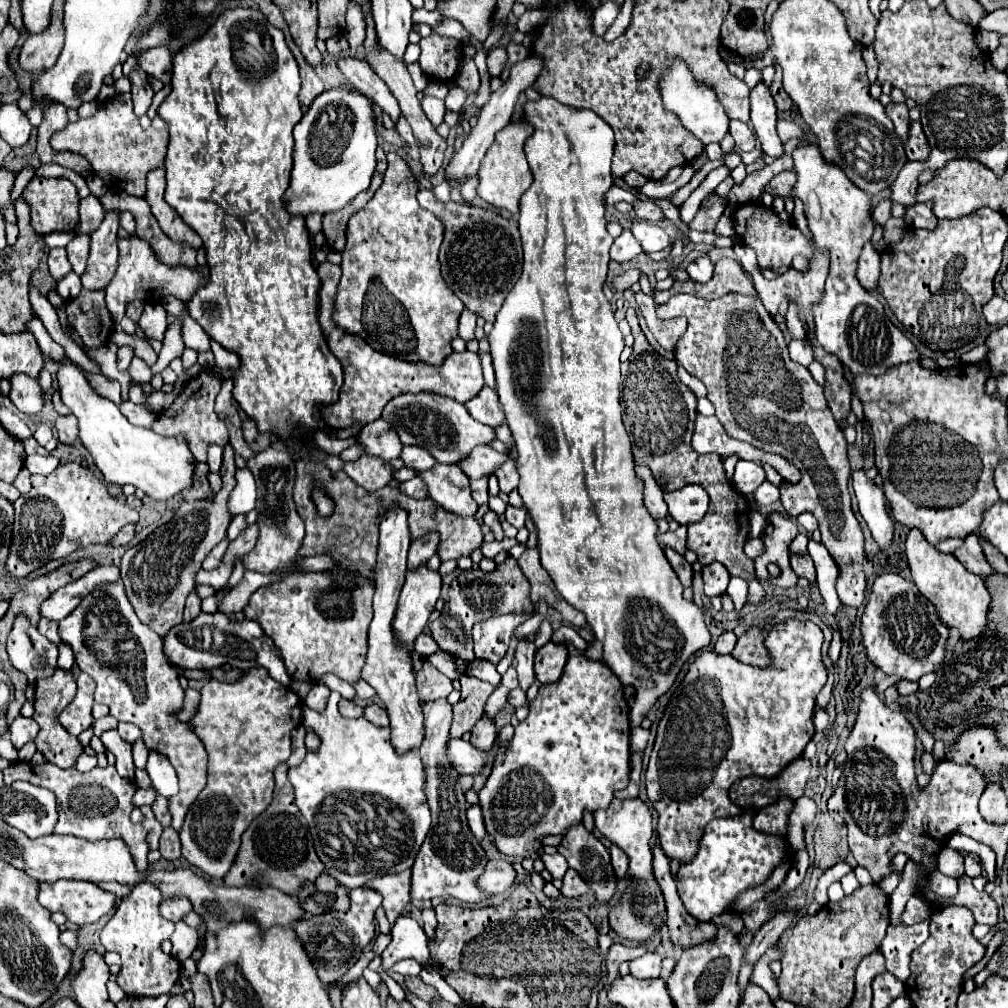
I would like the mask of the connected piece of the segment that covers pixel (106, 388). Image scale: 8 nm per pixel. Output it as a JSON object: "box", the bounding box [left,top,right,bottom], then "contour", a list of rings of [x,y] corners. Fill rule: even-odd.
{"box":[85,372,121,406],"contour":[[[85,372],[85,376],[87,376],[91,388],[93,388],[99,396],[115,402],[117,406],[121,404],[121,384],[119,384],[117,380],[111,380],[111,378],[103,376],[103,374],[89,374],[89,372]]]}

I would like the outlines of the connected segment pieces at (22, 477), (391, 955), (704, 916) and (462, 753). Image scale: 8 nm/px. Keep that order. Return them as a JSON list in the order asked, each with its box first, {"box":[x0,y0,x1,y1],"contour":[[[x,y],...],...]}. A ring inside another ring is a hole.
[{"box":[13,468,31,494],"contour":[[[23,468],[23,470],[17,474],[17,478],[15,478],[15,482],[13,482],[13,484],[17,486],[17,490],[19,490],[21,494],[29,492],[29,490],[31,490],[31,482],[29,482],[29,470],[27,470],[27,468]]]},{"box":[381,916,429,970],"contour":[[[399,916],[391,930],[391,936],[393,936],[391,944],[381,954],[385,970],[389,970],[397,960],[403,958],[415,958],[421,966],[427,962],[429,958],[427,934],[411,916]]]},{"box":[677,810,791,920],"contour":[[[745,810],[745,814],[737,818],[721,818],[711,820],[703,832],[701,848],[693,862],[681,866],[677,870],[677,890],[689,914],[697,920],[711,920],[715,914],[723,914],[727,906],[749,886],[763,884],[773,868],[787,860],[791,852],[789,844],[781,838],[761,834],[751,826],[753,810]]]},{"box":[449,738,487,774],"contour":[[[463,738],[449,740],[449,762],[459,774],[479,774],[485,760],[487,752],[479,752],[471,742],[465,742]]]}]

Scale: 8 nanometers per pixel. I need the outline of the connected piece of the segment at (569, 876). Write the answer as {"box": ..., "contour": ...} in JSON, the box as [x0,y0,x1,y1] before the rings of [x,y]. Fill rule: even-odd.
{"box":[561,870,589,896],"contour":[[[567,870],[567,874],[563,876],[563,886],[561,886],[561,894],[563,896],[581,896],[589,892],[589,886],[585,884],[585,880],[575,872],[575,870]]]}

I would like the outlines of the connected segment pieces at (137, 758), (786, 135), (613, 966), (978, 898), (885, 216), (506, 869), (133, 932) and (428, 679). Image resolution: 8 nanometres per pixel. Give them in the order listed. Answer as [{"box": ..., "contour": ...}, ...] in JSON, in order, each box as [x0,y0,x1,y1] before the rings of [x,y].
[{"box":[132,739,148,768],"contour":[[[142,739],[132,745],[133,761],[136,768],[145,768],[148,758],[148,749]]]},{"box":[777,120,803,142],"contour":[[[779,120],[777,122],[777,134],[779,134],[779,138],[783,142],[787,142],[791,138],[797,138],[797,140],[803,138],[803,130],[795,122],[787,122],[787,120]]]},{"box":[607,944,657,984],"contour":[[[613,944],[609,948],[609,954],[607,954],[607,972],[609,972],[609,984],[617,978],[617,970],[619,970],[619,964],[621,962],[627,962],[627,960],[633,960],[633,958],[639,958],[643,956],[645,952],[657,952],[657,948],[649,948],[647,944],[645,946],[623,946],[623,944]]]},{"box":[943,876,997,926],"contour":[[[967,876],[959,878],[959,894],[951,900],[945,900],[943,904],[945,906],[947,904],[963,904],[973,912],[977,924],[987,924],[987,926],[997,924],[997,904],[995,904],[995,900],[987,892],[977,892]]]},{"box":[872,199,892,225],"contour":[[[890,199],[881,200],[877,207],[874,209],[872,216],[874,220],[880,225],[884,225],[889,218],[891,218],[891,205],[892,201]]]},{"box":[477,860,517,894],"contour":[[[489,860],[485,874],[477,880],[477,886],[489,894],[507,892],[517,880],[517,872],[507,860]]]},{"box":[101,884,181,998],"contour":[[[137,884],[131,894],[123,898],[119,910],[101,930],[101,944],[105,950],[117,952],[121,956],[121,970],[117,974],[117,984],[127,996],[143,996],[157,998],[161,994],[169,994],[179,978],[181,964],[161,952],[161,942],[173,934],[173,922],[165,920],[159,914],[161,892],[153,888],[153,884]]]},{"box":[417,662,453,702],"contour":[[[423,662],[423,666],[417,672],[417,692],[421,702],[431,702],[439,698],[447,698],[453,690],[451,680],[443,676],[431,662]]]}]

